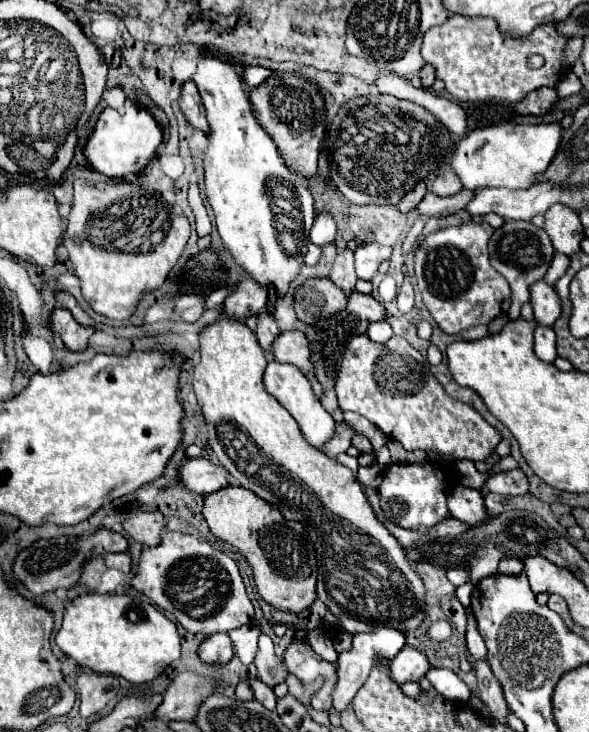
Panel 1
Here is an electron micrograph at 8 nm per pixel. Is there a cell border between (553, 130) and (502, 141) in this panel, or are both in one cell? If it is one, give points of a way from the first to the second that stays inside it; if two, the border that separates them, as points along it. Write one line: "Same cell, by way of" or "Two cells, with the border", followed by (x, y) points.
Same cell, by way of (527, 139)

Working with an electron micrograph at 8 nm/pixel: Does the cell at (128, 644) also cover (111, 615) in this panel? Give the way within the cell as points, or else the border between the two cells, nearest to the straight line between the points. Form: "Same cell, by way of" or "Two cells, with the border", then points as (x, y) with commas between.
Same cell, by way of (116, 631)

